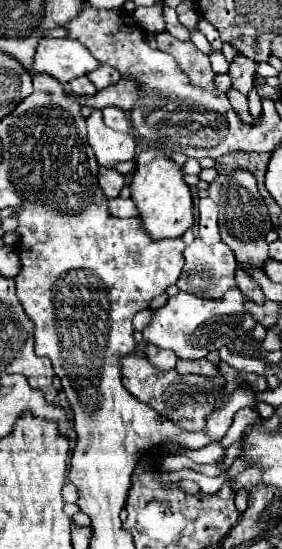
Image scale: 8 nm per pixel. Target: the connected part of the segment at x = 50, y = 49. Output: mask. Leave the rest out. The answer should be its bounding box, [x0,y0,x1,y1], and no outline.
[32,37,100,83]

